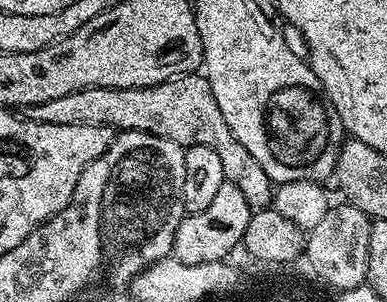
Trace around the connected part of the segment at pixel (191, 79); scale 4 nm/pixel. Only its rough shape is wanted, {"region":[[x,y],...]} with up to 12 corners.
{"region":[[201,73],[27,106],[40,124],[147,130],[220,155],[251,208],[276,186]]}

